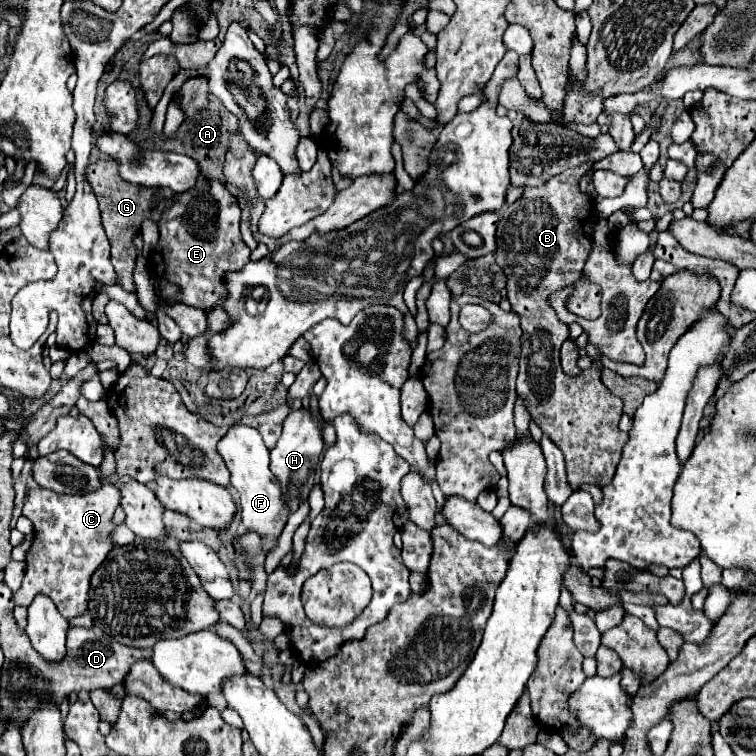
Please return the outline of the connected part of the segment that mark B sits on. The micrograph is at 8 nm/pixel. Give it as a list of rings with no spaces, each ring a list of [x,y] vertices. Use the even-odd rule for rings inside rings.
[[[578,166],[572,170],[566,170],[554,178],[550,178],[546,184],[536,186],[536,188],[526,188],[522,198],[516,200],[514,204],[506,206],[500,212],[500,224],[496,232],[496,260],[500,262],[506,278],[508,278],[508,302],[512,306],[512,312],[520,316],[520,326],[522,326],[522,352],[520,352],[520,374],[518,374],[518,396],[524,400],[528,414],[532,420],[542,428],[542,432],[562,450],[564,460],[566,460],[566,472],[568,472],[568,482],[572,490],[578,490],[580,484],[588,482],[594,486],[606,486],[612,480],[612,474],[618,466],[624,442],[628,440],[628,434],[618,428],[620,416],[622,416],[622,400],[614,396],[602,382],[600,382],[600,372],[594,366],[583,370],[577,376],[566,376],[560,370],[560,346],[568,338],[568,326],[560,324],[556,314],[548,310],[548,294],[552,290],[560,288],[574,288],[580,292],[572,292],[568,298],[568,310],[572,314],[582,316],[586,320],[594,320],[600,316],[600,286],[582,282],[584,278],[584,264],[588,258],[588,250],[592,248],[592,230],[596,224],[596,214],[592,206],[592,198],[584,196],[578,190],[578,182],[582,174],[590,168],[588,166]]]

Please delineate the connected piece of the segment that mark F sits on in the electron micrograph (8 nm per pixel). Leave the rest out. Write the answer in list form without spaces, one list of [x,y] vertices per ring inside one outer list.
[[[236,424],[228,430],[228,434],[218,442],[218,452],[224,458],[230,474],[232,474],[232,486],[238,492],[238,504],[240,504],[240,516],[248,532],[254,532],[262,538],[262,550],[270,552],[276,548],[278,538],[286,526],[290,508],[286,500],[282,498],[282,488],[278,478],[270,472],[270,452],[264,446],[258,430],[252,430],[250,426]]]

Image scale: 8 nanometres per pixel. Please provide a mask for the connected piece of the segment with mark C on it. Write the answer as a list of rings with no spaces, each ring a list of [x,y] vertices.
[[[104,484],[100,490],[82,496],[52,494],[52,490],[44,490],[40,486],[28,492],[22,514],[32,520],[36,534],[26,554],[22,586],[14,592],[16,606],[30,606],[34,596],[44,594],[56,604],[66,620],[86,612],[90,578],[116,546],[112,542],[112,532],[116,528],[112,514],[120,504],[120,498],[120,488],[114,484]]]

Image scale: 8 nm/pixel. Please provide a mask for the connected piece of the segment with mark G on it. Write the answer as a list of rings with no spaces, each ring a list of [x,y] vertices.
[[[110,158],[108,160],[98,160],[98,162],[92,162],[88,164],[86,168],[86,180],[90,182],[98,202],[100,202],[100,216],[102,216],[102,226],[106,230],[106,236],[110,240],[110,260],[112,260],[112,266],[120,278],[120,286],[126,290],[126,292],[136,292],[134,288],[134,280],[132,280],[132,272],[134,272],[134,262],[136,262],[136,246],[132,242],[132,238],[140,232],[140,224],[146,220],[146,218],[160,218],[162,210],[166,210],[172,200],[162,200],[154,210],[150,210],[150,202],[154,198],[154,190],[144,190],[144,186],[128,186],[128,182],[120,182],[120,176],[116,174],[116,162],[112,162]]]

